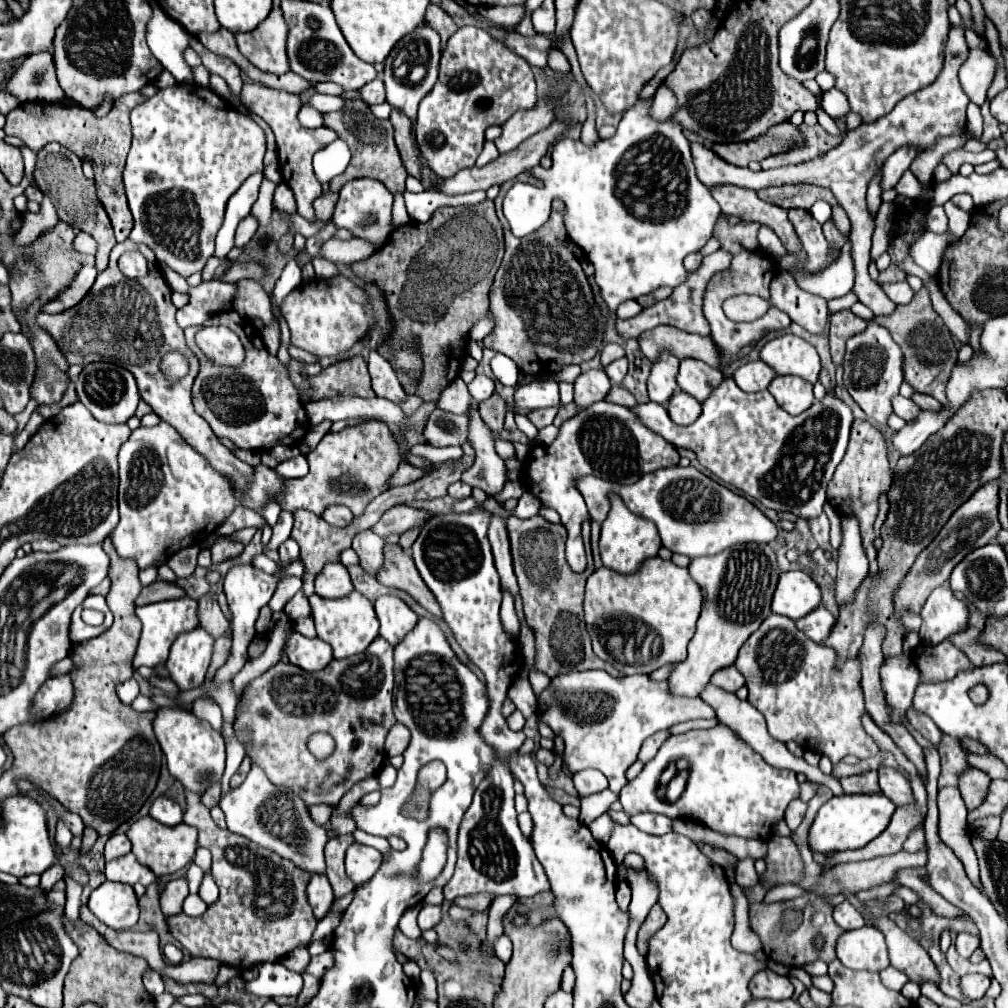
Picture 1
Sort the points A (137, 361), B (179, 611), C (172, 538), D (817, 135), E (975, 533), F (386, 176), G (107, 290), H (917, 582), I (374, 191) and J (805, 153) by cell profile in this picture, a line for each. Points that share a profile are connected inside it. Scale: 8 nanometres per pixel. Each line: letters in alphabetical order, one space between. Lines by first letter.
A G
B
C
D J
E H
F
I

